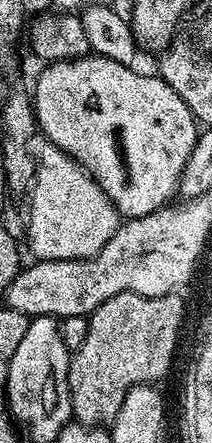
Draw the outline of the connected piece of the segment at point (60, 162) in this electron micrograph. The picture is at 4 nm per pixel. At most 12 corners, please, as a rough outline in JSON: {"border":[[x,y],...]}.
{"border":[[42,143],[29,185],[37,260],[86,260],[119,226],[93,175]]}

